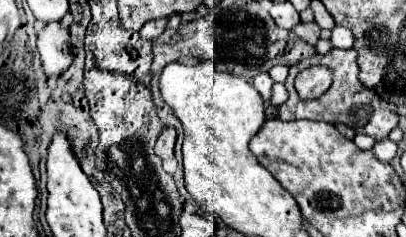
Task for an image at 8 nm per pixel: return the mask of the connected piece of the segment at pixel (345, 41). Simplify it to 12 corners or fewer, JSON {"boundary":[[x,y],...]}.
{"boundary":[[343,26],[331,30],[333,48],[351,48],[353,34]]}

